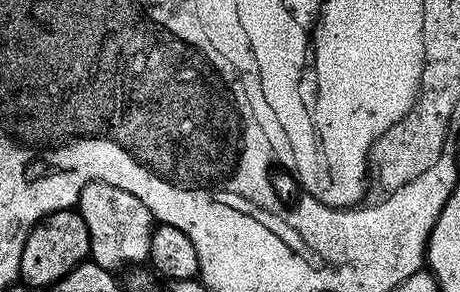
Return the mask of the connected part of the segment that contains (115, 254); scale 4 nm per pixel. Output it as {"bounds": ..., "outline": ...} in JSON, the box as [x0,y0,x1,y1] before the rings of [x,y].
{"bounds":[78,181,154,271],"outline":[[[95,181],[82,187],[78,212],[90,231],[90,257],[97,265],[117,271],[123,265],[132,265],[135,261],[148,261],[154,218],[142,199],[134,199],[134,195],[130,195],[130,191],[122,191],[122,187]]]}

